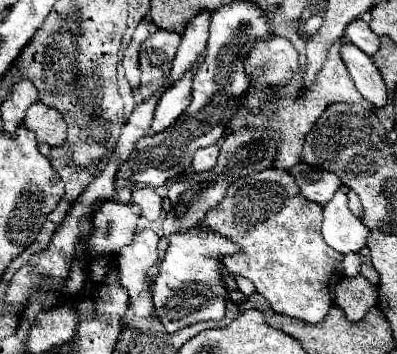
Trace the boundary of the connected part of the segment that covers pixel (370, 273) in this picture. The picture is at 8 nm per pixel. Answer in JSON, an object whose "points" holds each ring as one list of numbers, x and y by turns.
{"points":[[364,247,362,251,360,251,360,257,362,257,362,269,360,269,360,273,370,281,370,283,378,283,378,273,376,273,376,269,372,267,372,263,370,263,370,251]]}

